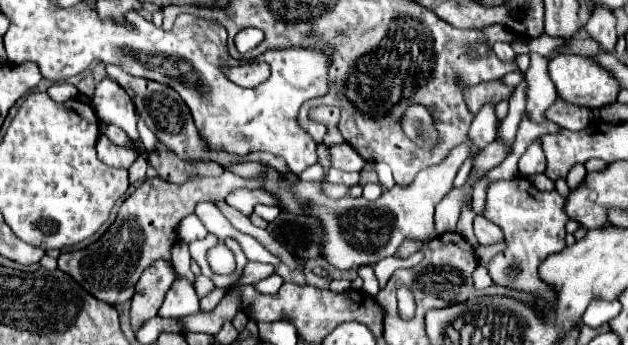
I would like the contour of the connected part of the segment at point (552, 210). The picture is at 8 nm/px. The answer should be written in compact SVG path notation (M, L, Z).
M526 178L490 182L486 194L488 198L486 198L484 216L504 230L508 244L508 248L488 264L488 272L492 280L502 286L532 292L540 300L552 302L550 288L542 280L538 280L538 264L542 264L544 258L548 258L554 252L560 252L566 246L564 244L566 222L570 220L564 210L566 198L562 198L556 190L552 192L536 190Z

